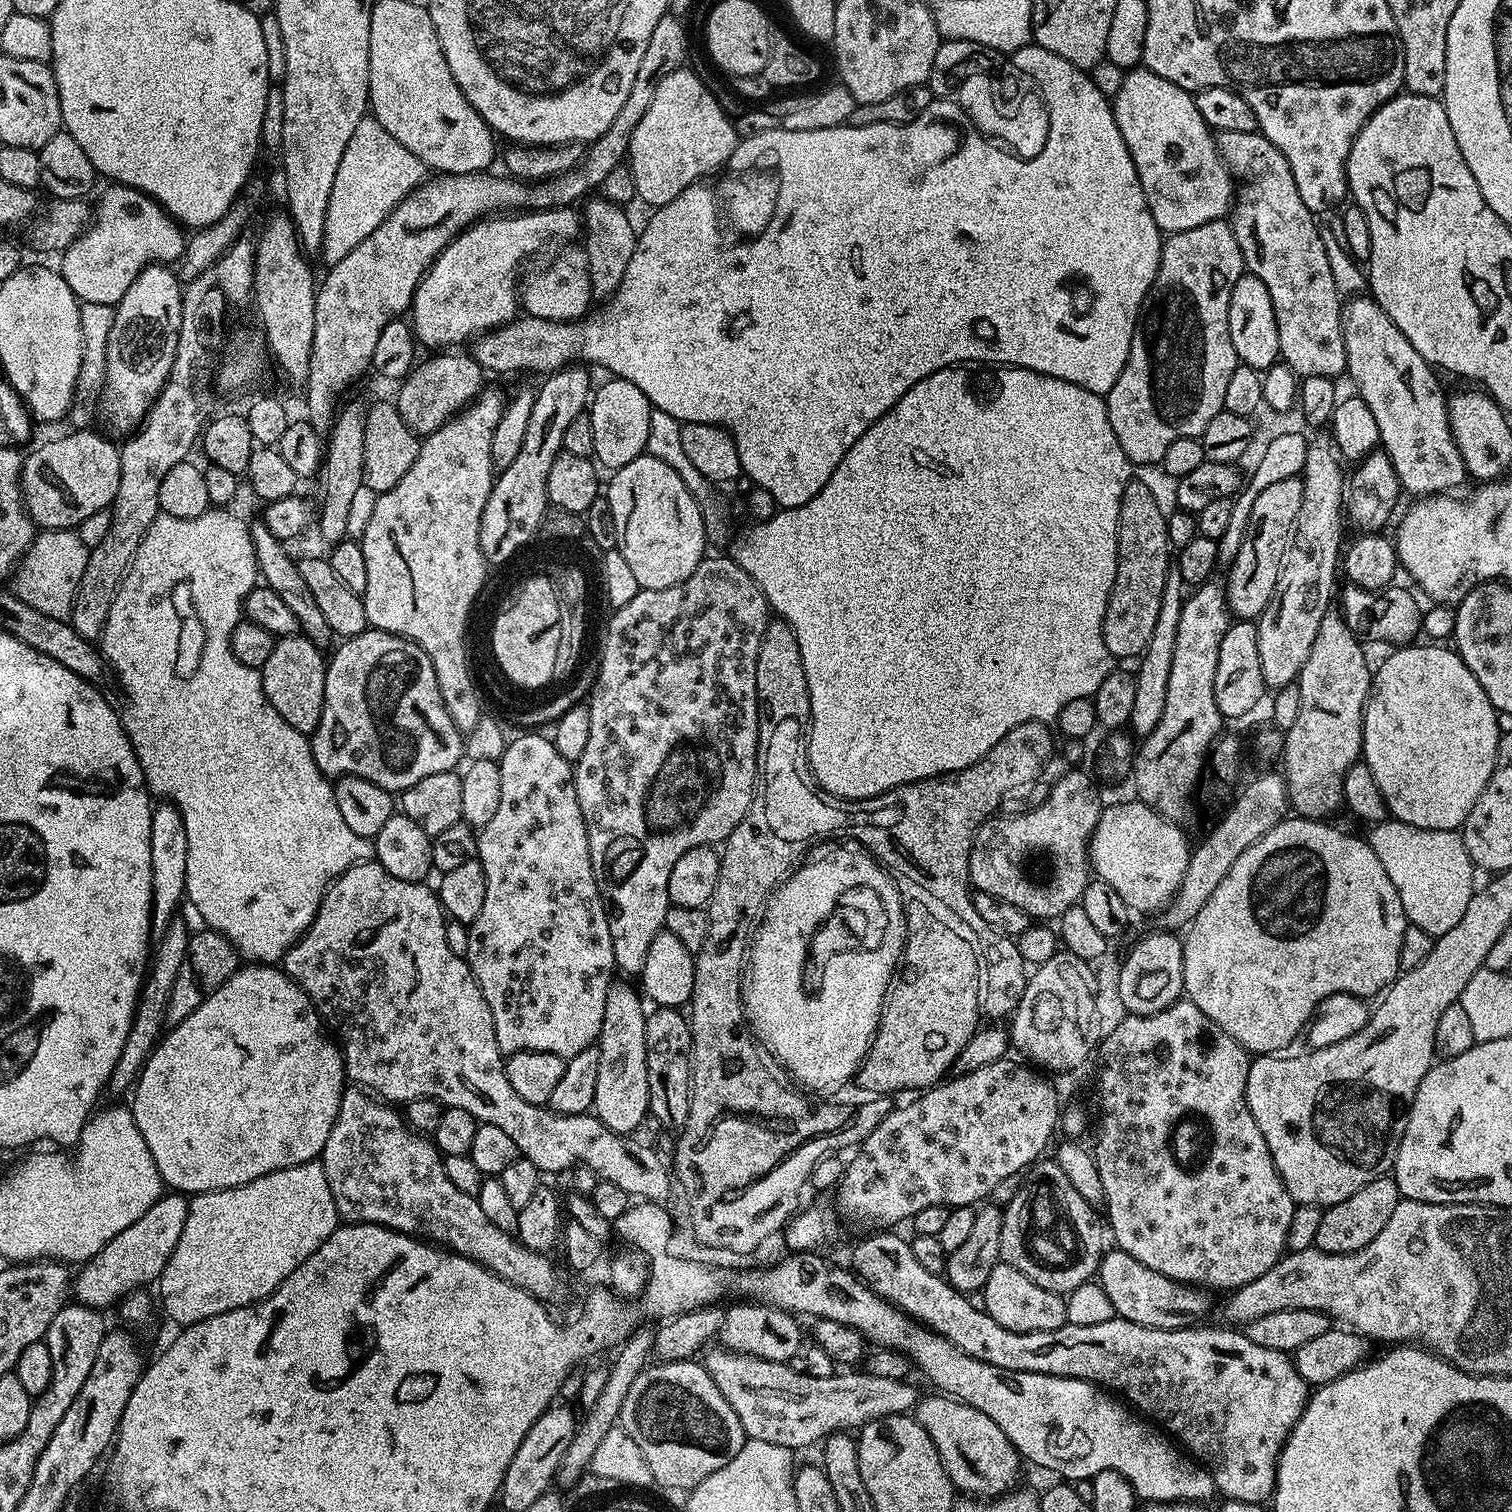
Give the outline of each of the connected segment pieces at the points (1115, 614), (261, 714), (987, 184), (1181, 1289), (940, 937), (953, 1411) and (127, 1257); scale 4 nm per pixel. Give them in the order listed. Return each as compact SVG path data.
M1136 478L1129 479L1128 485L1124 487L1116 541L1116 577L1106 606L1102 634L1106 650L1110 650L1113 658L1136 658L1148 649L1154 626L1158 626L1158 612L1162 610L1162 592L1170 567L1168 517L1165 509L1160 509L1155 494Z
M217 507L189 520L161 514L154 518L150 530L146 530L136 552L140 556L140 568L129 566L132 584L127 584L124 580L121 582L120 589L124 591L124 600L119 600L117 596L114 598L112 604L116 607L116 616L106 618L102 637L104 656L112 663L112 668L120 679L120 688L124 691L124 708L119 709L120 722L124 725L124 732L140 763L149 793L156 798L165 796L164 800L171 802L184 820L188 847L184 875L187 903L189 900L196 907L197 914L208 923L205 925L211 931L227 936L235 944L241 957L248 959L249 956L252 959L249 961L260 966L272 966L283 961L289 948L312 924L329 884L347 868L371 861L374 856L374 844L369 837L354 834L354 830L346 826L342 813L338 811L333 781L318 770L309 737L294 730L294 726L290 726L290 722L286 722L286 718L278 714L278 710L264 693L260 672L243 664L232 648L232 635L245 615L245 600L258 584L258 569L249 521L235 516L232 510Z
M1035 43L1030 50L1030 67L1040 71L1054 102L1051 139L1046 142L1044 155L1029 161L1000 157L988 136L980 141L980 136L974 136L972 128L967 128L964 115L952 98L933 99L933 104L926 105L916 120L914 116L903 125L904 132L896 132L897 125L891 123L826 130L786 130L781 126L754 134L737 143L728 159L727 170L715 178L690 185L678 198L653 211L656 213L649 218L644 232L642 228L639 233L634 258L630 258L630 266L626 266L626 274L600 320L588 318L583 323L535 318L516 320L483 335L474 351L475 359L489 373L514 372L520 366L532 366L548 374L565 361L564 356L580 348L589 365L601 364L612 371L609 373L613 377L634 382L634 386L646 394L653 409L665 411L681 422L727 424L736 442L743 475L749 476L755 487L768 490L780 508L810 502L810 498L830 482L830 474L838 470L838 462L842 462L846 450L850 450L882 414L889 412L910 386L943 368L971 364L1025 368L1050 378L1074 382L1082 386L1082 390L1107 397L1126 366L1136 321L1158 274L1162 233L1148 209L1109 97L1104 96L1085 69L1066 62L1066 58L1058 58L1058 54L1050 54L1050 50Z
M1119 1250L1105 1251L1100 1259L1098 1283L1110 1298L1110 1302L1114 1302L1114 1310L1119 1319L1129 1320L1147 1328L1187 1325L1188 1316L1196 1316L1204 1308L1203 1298L1196 1293L1199 1291L1142 1266L1142 1262Z
M910 899L906 904L906 939L902 953L902 963L899 965L898 971L893 975L892 981L888 984L888 989L884 995L884 1009L880 1011L880 1024L876 1028L876 1034L872 1038L868 1054L864 1058L864 1063L860 1065L860 1071L858 1073L858 1081L860 1080L861 1086L868 1091L868 1094L893 1094L892 1092L900 1092L903 1088L924 1090L941 1083L945 1079L946 1073L951 1069L954 1058L958 1058L962 1046L966 1046L966 1042L970 1042L970 1038L978 1031L976 1019L981 1019L982 1013L980 1011L980 1003L978 1002L977 945L955 923L952 923L953 925L947 924L939 916L941 913L931 903L928 904L923 904L920 900L911 901Z
M944 1394L936 1395L940 1396L932 1396L919 1401L914 1410L914 1418L926 1430L926 1434L930 1434L930 1438L942 1458L944 1469L948 1471L948 1477L952 1479L953 1485L961 1493L969 1492L972 1495L969 1497L972 1498L984 1498L980 1496L1003 1497L1000 1495L1003 1492L1010 1491L1015 1486L1016 1479L1020 1476L1020 1464L1022 1465L1020 1453L1010 1442L1010 1438L1006 1438L1006 1434L1000 1429L998 1422L994 1422L994 1418L990 1418L982 1410L971 1408L968 1404L961 1404L955 1398L949 1398Z
M168 1192L161 1195L133 1226L128 1226L108 1242L99 1255L87 1261L81 1267L81 1272L77 1273L74 1282L77 1301L89 1308L104 1310L104 1307L119 1298L126 1285L153 1283L159 1279L181 1237L182 1227L188 1217L188 1201L183 1193Z

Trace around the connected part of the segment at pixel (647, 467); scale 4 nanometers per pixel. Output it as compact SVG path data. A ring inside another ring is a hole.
M645 454L634 458L626 466L615 469L611 473L612 481L608 484L606 495L610 502L610 510L614 514L616 527L616 542L618 550L626 558L630 570L642 590L666 590L694 574L701 560L705 559L704 544L704 514L701 505L696 505L690 489L684 485L684 480L677 469L671 468L666 462Z

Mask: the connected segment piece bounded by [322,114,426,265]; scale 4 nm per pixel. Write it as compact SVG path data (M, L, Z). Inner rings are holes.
M365 114L362 122L358 122L358 130L354 130L354 138L346 146L346 154L342 154L342 162L338 162L338 174L334 174L334 186L330 190L330 202L326 214L326 226L324 227L324 247L322 256L328 259L329 265L337 264L354 246L358 246L378 226L382 226L384 219L395 210L397 204L401 204L407 196L419 188L426 180L426 165L419 160L402 142L394 138L394 134L387 132L371 115Z

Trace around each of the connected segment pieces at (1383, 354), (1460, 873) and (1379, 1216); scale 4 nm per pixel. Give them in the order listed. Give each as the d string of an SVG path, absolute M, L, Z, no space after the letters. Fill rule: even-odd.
M1371 298L1365 300L1347 301L1342 312L1344 325L1344 345L1348 366L1347 375L1352 375L1356 383L1355 391L1364 400L1366 406L1374 416L1377 423L1379 447L1387 456L1392 469L1396 472L1396 479L1405 493L1413 492L1416 498L1432 498L1437 494L1448 494L1451 488L1459 486L1466 480L1464 459L1452 437L1452 427L1448 421L1448 404L1444 400L1444 392L1436 381L1437 373L1433 365L1410 346L1406 334L1394 326L1394 322L1379 304Z
M1385 818L1375 825L1372 833L1366 836L1369 846L1378 854L1390 882L1394 882L1394 890L1400 892L1400 901L1406 910L1412 908L1456 908L1462 910L1470 906L1470 898L1474 891L1472 872L1474 865L1468 857L1464 845L1463 835L1459 831L1426 830L1425 828L1412 828L1403 824L1401 820Z
M1387 1175L1379 1176L1374 1182L1362 1186L1362 1190L1350 1194L1350 1198L1337 1204L1327 1205L1322 1214L1322 1222L1318 1226L1315 1247L1319 1248L1321 1252L1339 1256L1362 1250L1362 1246L1374 1242L1374 1238L1378 1238L1378 1234L1382 1234L1382 1226L1386 1226L1386 1222L1390 1222L1390 1214L1394 1214L1394 1206L1398 1206L1401 1199L1395 1179L1391 1175Z

